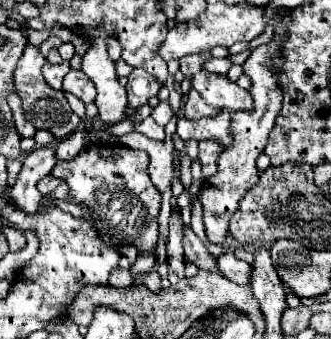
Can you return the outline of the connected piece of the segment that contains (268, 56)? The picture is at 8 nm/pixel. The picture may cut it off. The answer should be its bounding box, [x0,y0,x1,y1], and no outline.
[200,16,290,244]

